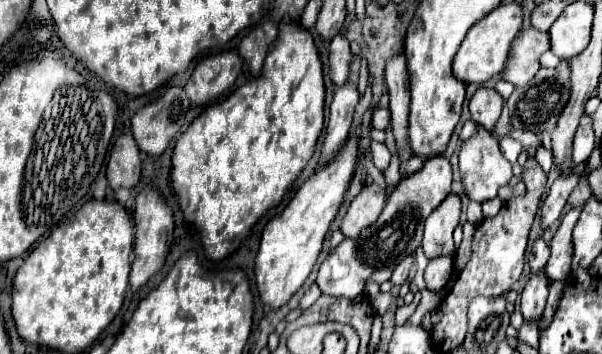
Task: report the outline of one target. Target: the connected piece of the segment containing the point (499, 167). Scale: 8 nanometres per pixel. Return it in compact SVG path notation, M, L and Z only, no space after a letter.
M477 127L475 135L461 145L459 171L461 171L461 181L463 181L463 189L467 197L479 203L497 197L499 187L503 187L511 179L511 163L501 155L499 141L487 129L481 129L481 127Z

